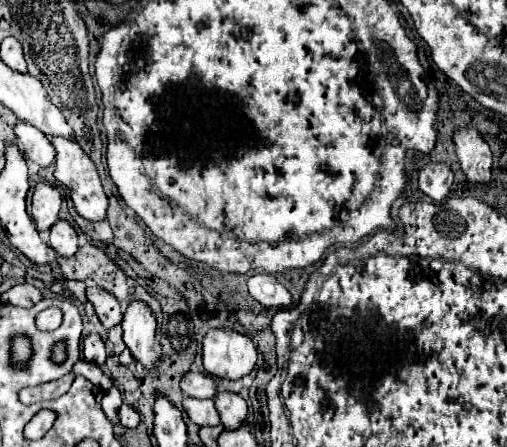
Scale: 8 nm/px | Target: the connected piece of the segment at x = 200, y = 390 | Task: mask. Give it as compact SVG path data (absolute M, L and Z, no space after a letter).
M189 370L181 378L181 388L185 394L189 394L193 398L213 398L217 392L213 378L207 374L201 374L197 370Z

